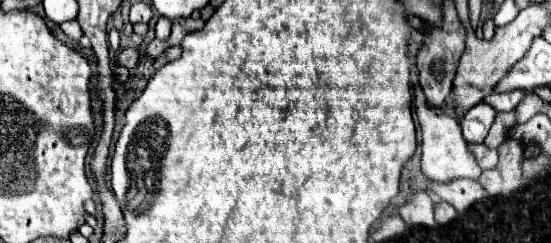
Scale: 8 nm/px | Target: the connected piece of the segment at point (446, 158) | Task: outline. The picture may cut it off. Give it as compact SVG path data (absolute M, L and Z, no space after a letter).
M420 86L414 88L416 92L416 112L418 112L418 122L420 122L420 130L422 130L422 172L430 182L438 182L438 184L446 184L450 180L456 178L470 178L470 180L478 180L482 170L476 164L474 154L468 148L468 142L462 138L462 130L458 120L454 120L452 116L446 114L438 114L434 112L426 100L424 94L420 90Z

